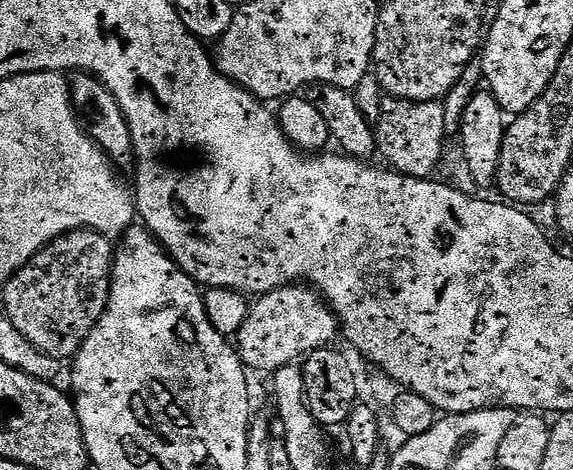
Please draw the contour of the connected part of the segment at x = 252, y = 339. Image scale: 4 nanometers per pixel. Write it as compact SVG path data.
M290 287L285 290L285 299L276 299L273 292L257 298L249 308L249 313L236 336L236 348L239 357L247 370L275 374L282 367L293 366L316 351L331 348L340 337L339 320L331 313L328 317L328 335L320 335L320 343L312 343L308 347L308 331L316 331L316 323L324 323L320 319L320 311L329 311L321 296L308 287Z

